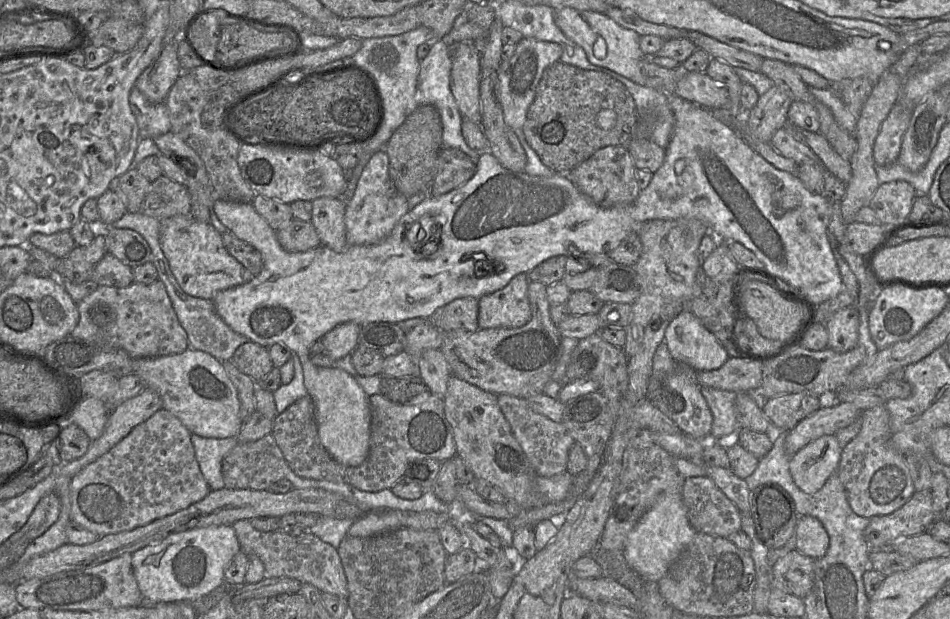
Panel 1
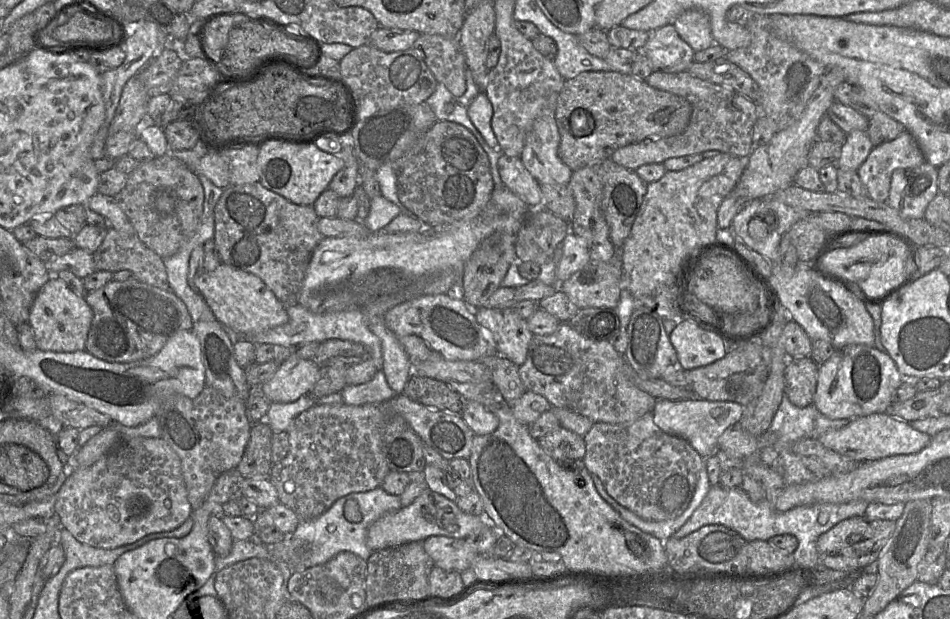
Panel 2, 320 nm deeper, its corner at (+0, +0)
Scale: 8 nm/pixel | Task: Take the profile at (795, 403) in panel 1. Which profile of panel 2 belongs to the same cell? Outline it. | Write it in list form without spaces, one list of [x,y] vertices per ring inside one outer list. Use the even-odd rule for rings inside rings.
[[[811,355],[788,359],[785,370],[785,395],[794,406],[805,408],[813,405],[818,370],[819,365],[814,362]]]

